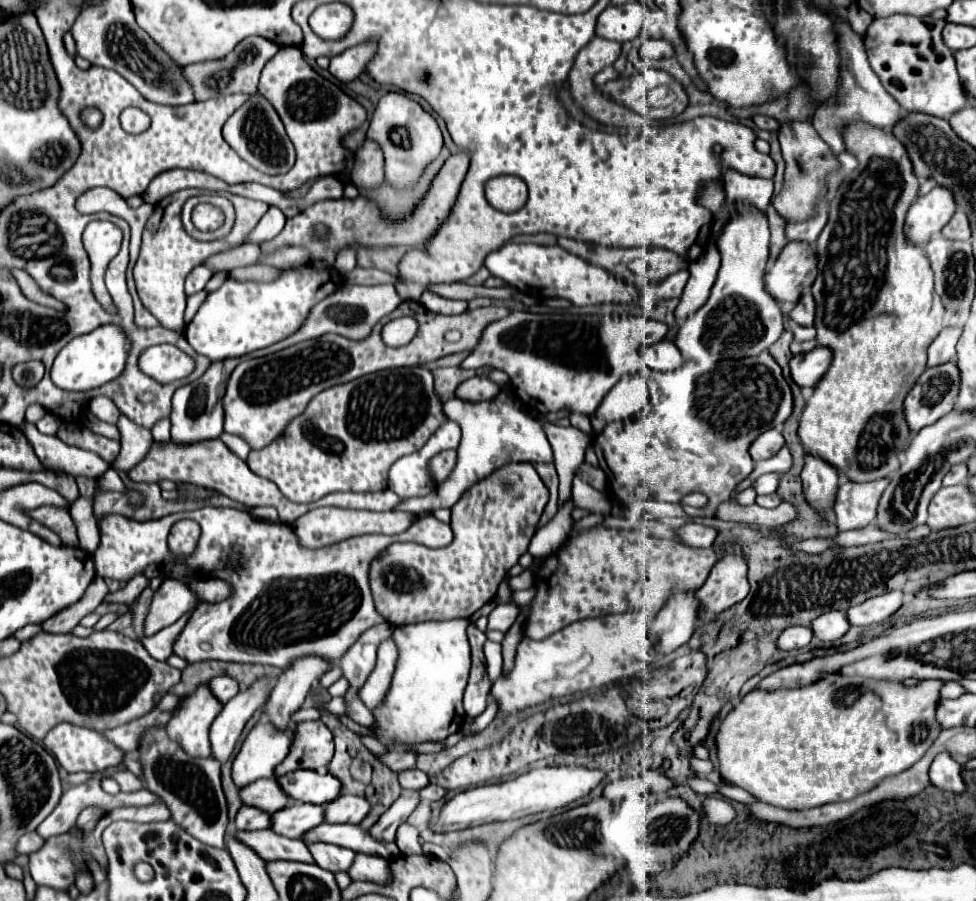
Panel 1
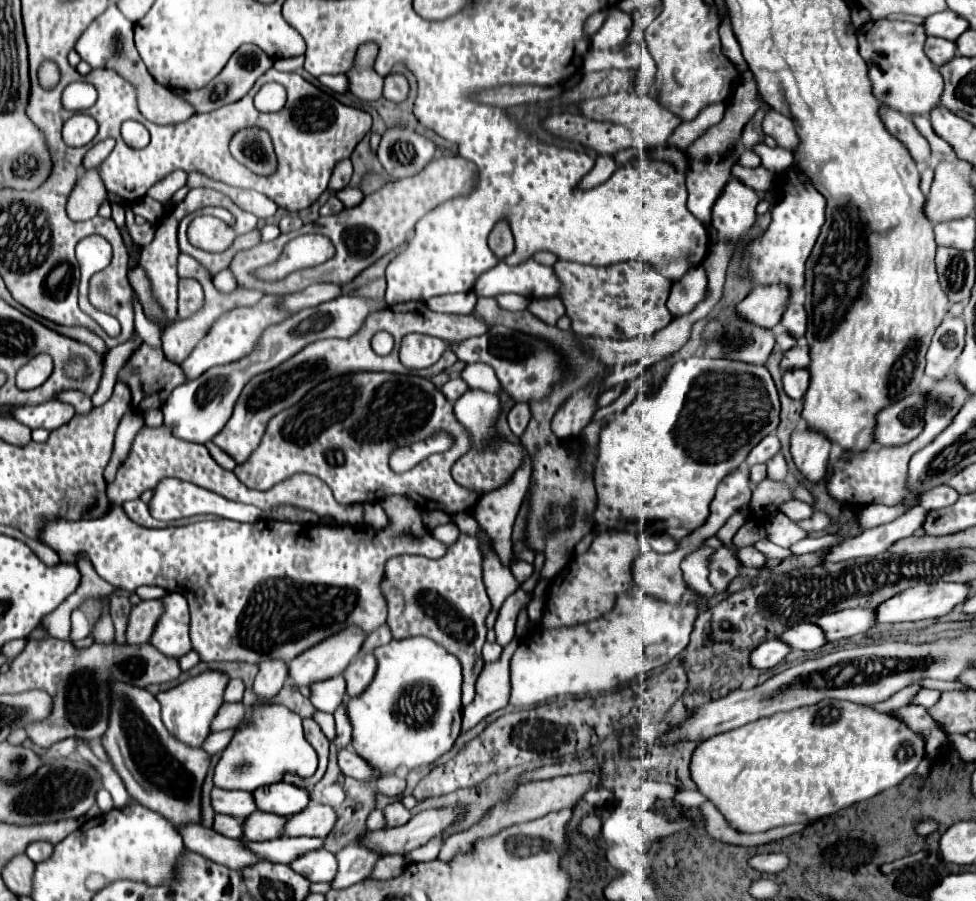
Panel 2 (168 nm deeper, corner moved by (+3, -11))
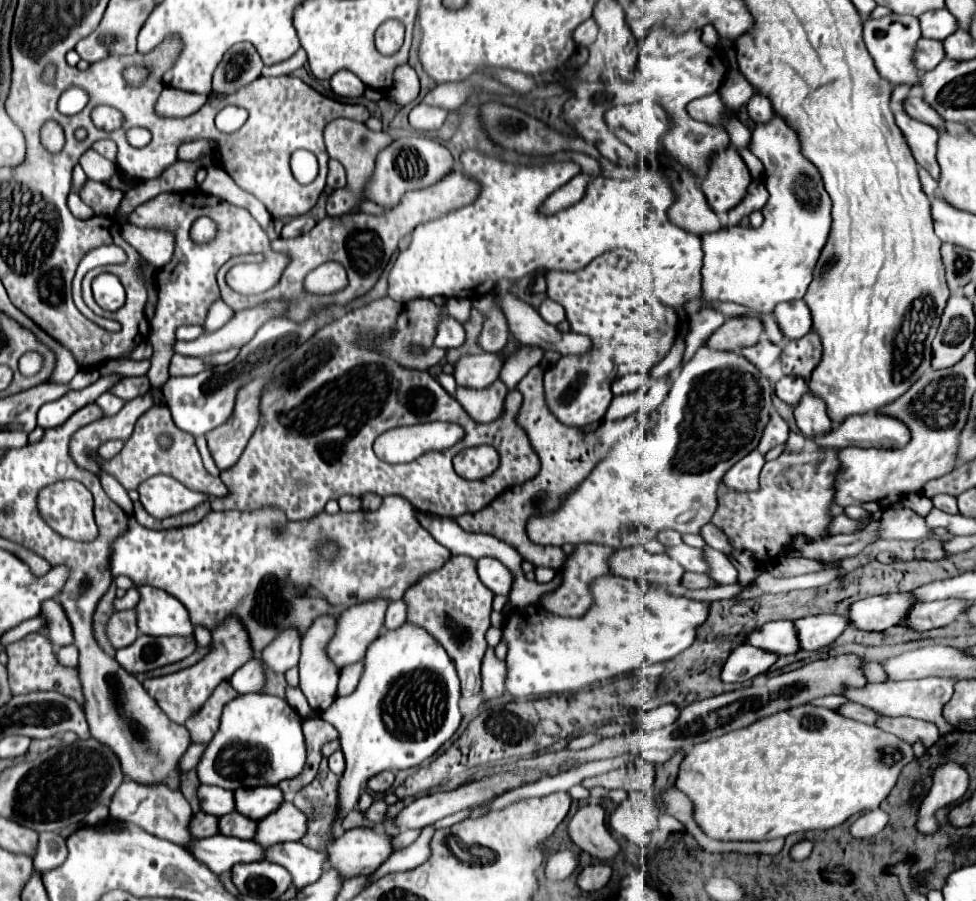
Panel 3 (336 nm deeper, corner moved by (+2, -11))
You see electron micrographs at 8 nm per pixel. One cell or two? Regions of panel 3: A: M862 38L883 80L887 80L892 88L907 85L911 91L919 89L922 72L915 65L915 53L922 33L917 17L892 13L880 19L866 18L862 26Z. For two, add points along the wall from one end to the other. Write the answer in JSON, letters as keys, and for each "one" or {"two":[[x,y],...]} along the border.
{"A":"one"}

